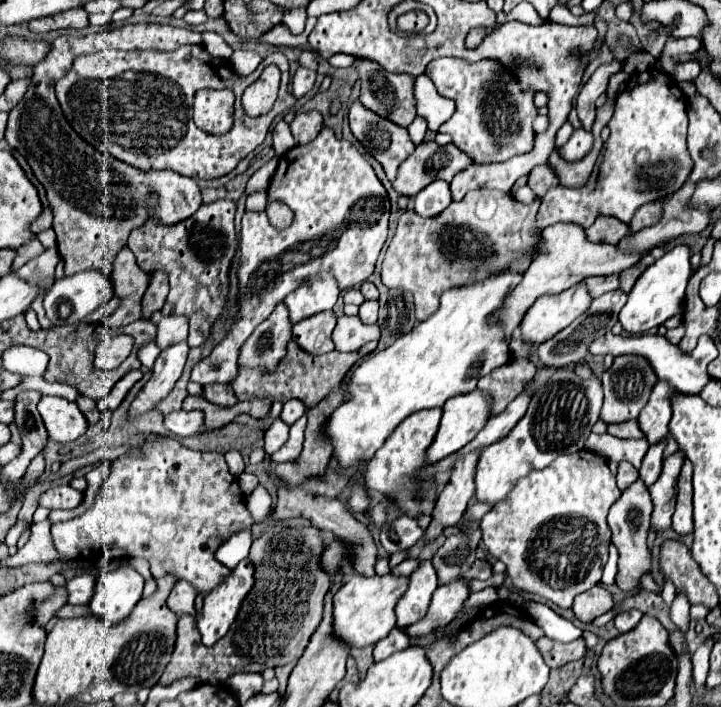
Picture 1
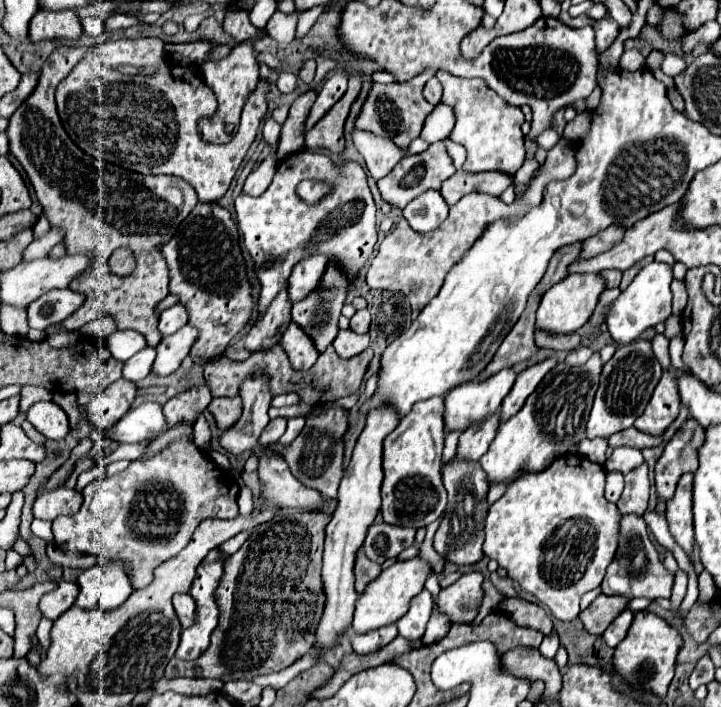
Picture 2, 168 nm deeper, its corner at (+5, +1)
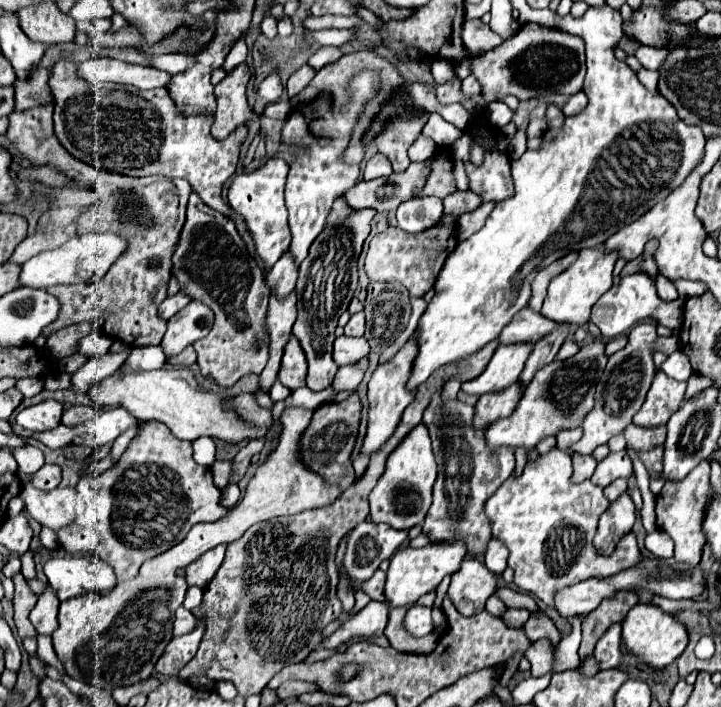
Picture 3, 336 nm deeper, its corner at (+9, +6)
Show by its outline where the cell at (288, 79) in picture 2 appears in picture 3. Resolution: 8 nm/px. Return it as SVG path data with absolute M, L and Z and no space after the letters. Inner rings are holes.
M270 73L270 75L258 85L258 99L256 99L254 111L256 111L256 113L262 113L268 103L274 103L274 101L280 99L282 91L284 91L284 87L282 87L282 81L280 81L278 73Z

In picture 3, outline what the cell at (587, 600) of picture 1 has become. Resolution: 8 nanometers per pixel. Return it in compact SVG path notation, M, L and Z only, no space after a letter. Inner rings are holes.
M620 591L612 599L604 599L590 615L582 621L582 643L580 643L580 659L592 655L596 641L600 635L612 625L626 617L626 613L638 603L636 591Z

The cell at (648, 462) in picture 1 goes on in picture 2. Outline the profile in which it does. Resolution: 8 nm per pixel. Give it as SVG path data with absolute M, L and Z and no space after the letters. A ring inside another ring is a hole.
M642 464L638 466L638 470L626 474L624 492L616 504L620 514L638 514L638 516L644 514L644 510L648 508L648 492L650 492L648 466Z

